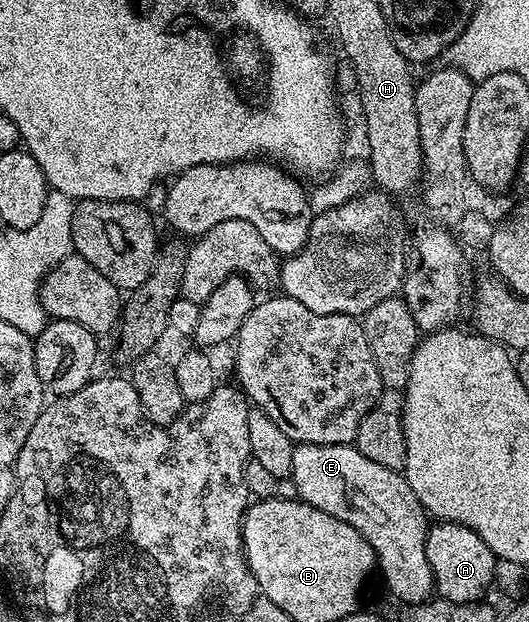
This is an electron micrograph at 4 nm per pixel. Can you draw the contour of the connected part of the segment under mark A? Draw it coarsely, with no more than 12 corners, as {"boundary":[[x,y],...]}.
{"boundary":[[437,521],[425,549],[435,591],[479,603],[498,558],[479,533]]}

